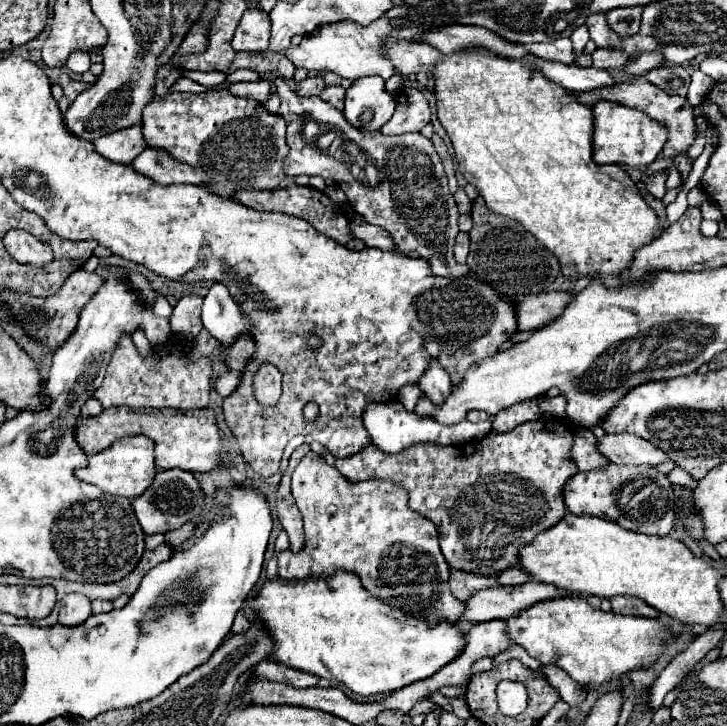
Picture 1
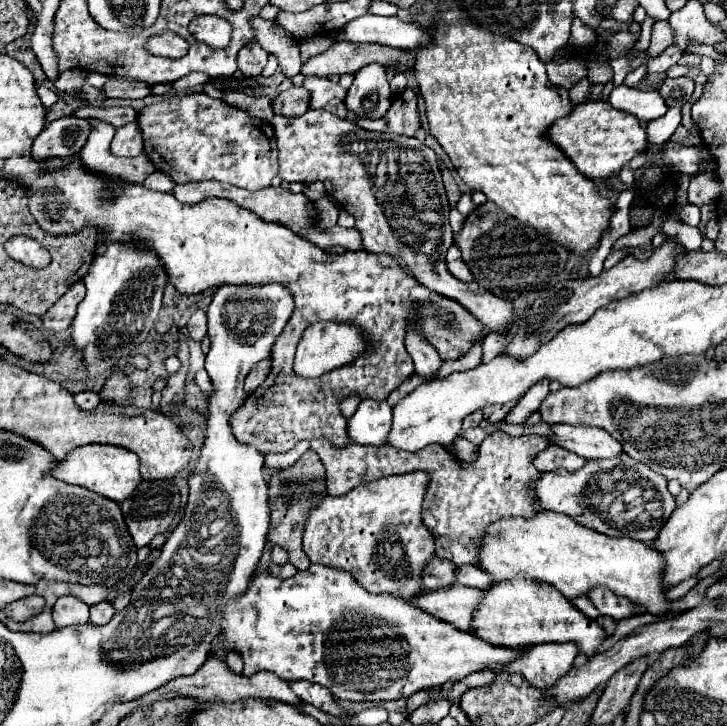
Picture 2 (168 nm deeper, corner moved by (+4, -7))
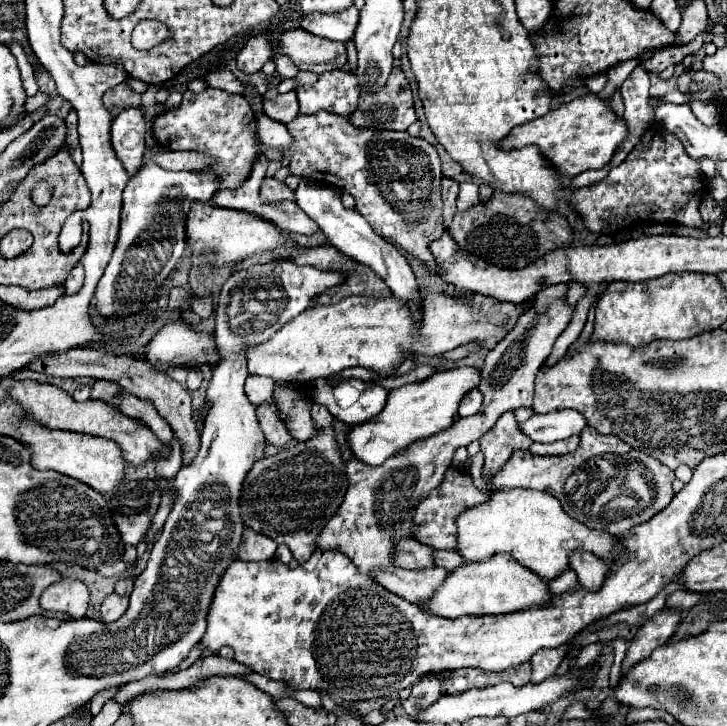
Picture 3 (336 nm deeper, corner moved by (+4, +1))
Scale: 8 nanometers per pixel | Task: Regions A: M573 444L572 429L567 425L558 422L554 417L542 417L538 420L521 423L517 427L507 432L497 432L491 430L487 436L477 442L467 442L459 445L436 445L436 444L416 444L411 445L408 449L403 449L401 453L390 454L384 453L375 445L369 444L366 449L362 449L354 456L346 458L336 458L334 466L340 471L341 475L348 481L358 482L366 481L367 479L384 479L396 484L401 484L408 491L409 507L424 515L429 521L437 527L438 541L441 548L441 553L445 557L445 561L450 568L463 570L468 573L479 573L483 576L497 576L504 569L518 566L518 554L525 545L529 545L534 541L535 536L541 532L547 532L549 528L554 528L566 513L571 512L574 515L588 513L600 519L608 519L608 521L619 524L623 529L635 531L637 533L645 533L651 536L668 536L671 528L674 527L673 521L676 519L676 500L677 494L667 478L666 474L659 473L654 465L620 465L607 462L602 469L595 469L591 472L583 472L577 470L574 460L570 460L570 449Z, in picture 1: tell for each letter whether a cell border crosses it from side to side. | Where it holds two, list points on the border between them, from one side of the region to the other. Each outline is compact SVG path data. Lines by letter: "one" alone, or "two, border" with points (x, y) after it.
A: two, border (577, 470), (562, 487), (562, 500), (568, 511)

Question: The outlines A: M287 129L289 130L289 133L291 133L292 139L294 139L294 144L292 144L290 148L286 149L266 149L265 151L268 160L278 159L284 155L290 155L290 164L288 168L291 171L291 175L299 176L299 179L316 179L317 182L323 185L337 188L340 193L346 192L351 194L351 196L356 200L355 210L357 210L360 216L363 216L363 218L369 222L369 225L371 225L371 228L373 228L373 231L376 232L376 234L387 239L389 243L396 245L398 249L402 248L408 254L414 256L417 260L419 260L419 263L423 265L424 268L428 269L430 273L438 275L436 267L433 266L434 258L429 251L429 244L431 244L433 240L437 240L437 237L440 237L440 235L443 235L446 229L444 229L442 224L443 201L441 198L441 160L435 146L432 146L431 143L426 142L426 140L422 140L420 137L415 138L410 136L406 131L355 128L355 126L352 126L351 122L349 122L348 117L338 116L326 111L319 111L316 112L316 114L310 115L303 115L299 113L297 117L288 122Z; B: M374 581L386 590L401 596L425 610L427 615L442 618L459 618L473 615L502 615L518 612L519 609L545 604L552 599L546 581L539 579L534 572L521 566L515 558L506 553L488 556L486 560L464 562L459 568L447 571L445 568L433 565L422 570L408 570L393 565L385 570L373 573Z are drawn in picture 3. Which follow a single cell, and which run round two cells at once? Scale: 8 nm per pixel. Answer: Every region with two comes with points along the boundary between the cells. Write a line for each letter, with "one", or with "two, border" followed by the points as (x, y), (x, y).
A: one
B: two, border (448, 571), (431, 595), (419, 604)

